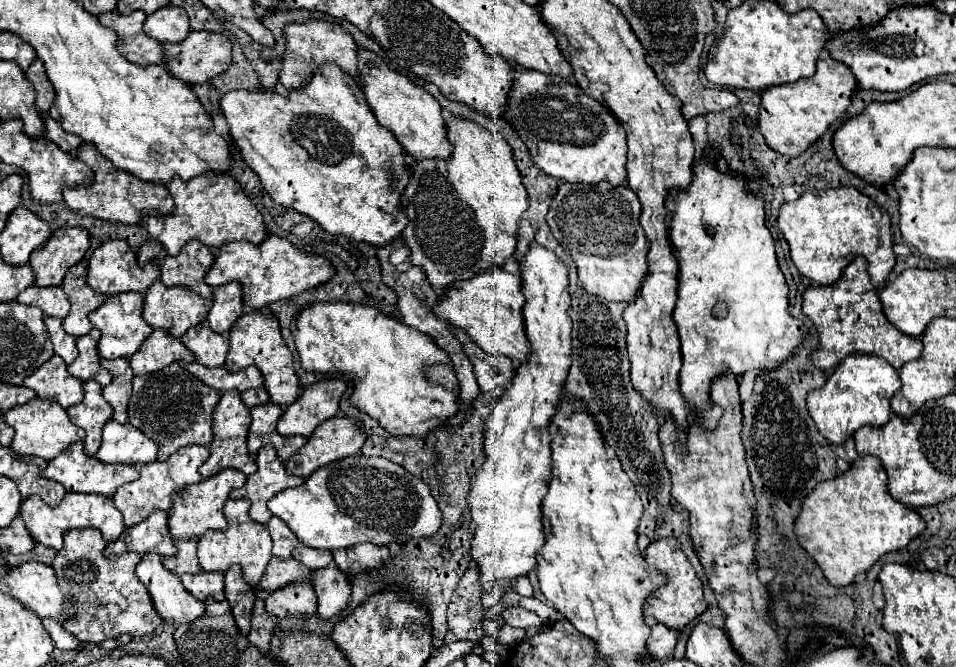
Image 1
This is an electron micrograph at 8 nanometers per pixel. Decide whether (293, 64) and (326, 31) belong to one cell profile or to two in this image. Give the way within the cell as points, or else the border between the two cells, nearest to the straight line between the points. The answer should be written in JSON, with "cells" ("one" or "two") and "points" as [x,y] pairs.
{"cells":"one","points":[[298,59],[303,50],[307,36]]}

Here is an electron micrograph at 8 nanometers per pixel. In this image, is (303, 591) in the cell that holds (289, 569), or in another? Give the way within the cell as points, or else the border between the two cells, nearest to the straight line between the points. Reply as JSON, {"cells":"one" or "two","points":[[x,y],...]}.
{"cells":"two","points":[[264,601],[270,595],[273,595],[273,592],[276,592],[284,587],[288,587],[289,584],[297,583],[300,581],[310,582]]}

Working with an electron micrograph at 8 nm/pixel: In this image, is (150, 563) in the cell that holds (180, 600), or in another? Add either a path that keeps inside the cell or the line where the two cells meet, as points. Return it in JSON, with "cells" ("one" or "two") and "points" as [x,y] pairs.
{"cells":"one","points":[[156,581]]}

